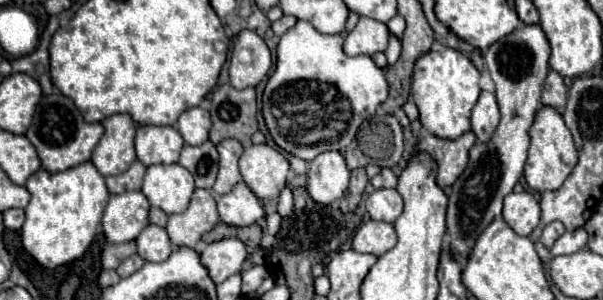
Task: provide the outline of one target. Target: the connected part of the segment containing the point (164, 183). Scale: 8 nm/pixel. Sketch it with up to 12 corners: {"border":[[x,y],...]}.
{"border":[[150,165],[142,193],[166,215],[186,211],[194,179],[182,165]]}

